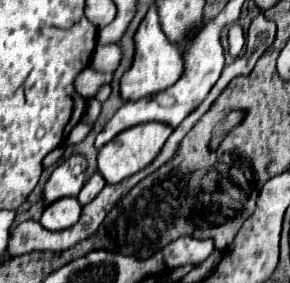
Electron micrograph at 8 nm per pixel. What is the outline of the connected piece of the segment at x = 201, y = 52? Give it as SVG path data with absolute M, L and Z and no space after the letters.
M212 18L210 22L202 24L202 28L198 30L192 30L190 36L186 42L186 48L182 52L182 60L184 60L184 72L182 76L178 78L176 84L172 84L170 88L154 94L152 98L140 98L140 100L128 100L124 102L118 112L112 116L112 120L100 130L100 134L96 136L96 148L104 146L108 140L112 140L118 132L122 132L124 128L130 128L130 126L136 126L136 124L142 124L142 122L164 122L164 124L170 124L172 128L176 128L204 98L206 94L210 92L210 88L216 84L216 80L220 78L220 72L224 68L224 48L222 48L222 42L220 42L220 34L222 30L226 28L224 20L218 20L218 18Z

